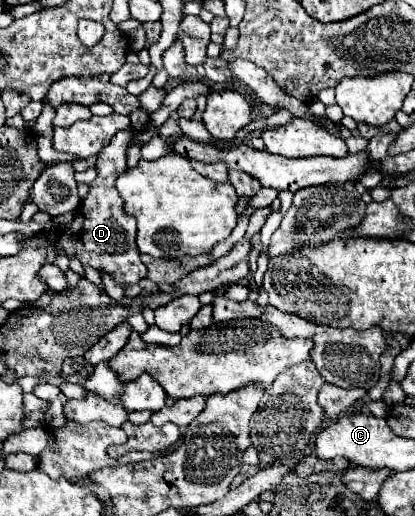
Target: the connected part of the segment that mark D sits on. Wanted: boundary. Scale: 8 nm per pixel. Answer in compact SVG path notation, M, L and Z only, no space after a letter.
M131 127L115 133L111 143L105 149L101 149L97 163L95 163L97 177L95 177L95 181L89 183L89 193L83 199L81 207L75 211L75 219L71 221L71 225L67 225L65 229L55 233L51 241L45 237L45 233L37 233L37 235L25 239L23 247L43 247L47 251L47 263L55 261L57 251L65 251L65 255L69 259L77 257L85 267L105 271L121 287L139 283L147 275L147 269L141 263L139 251L135 245L135 231L137 231L135 219L131 219L125 213L123 199L119 197L119 193L115 189L115 179L123 171L127 171L125 151L127 151L129 137L131 137Z

